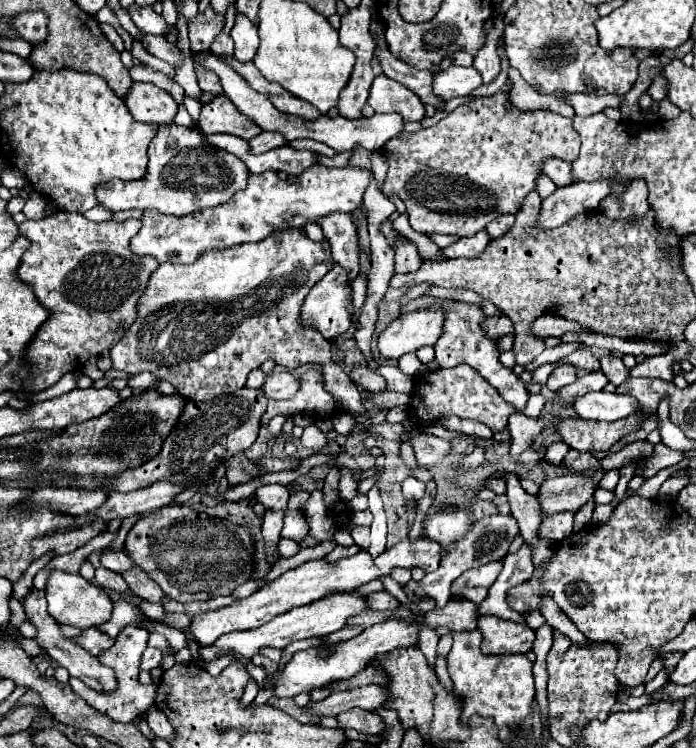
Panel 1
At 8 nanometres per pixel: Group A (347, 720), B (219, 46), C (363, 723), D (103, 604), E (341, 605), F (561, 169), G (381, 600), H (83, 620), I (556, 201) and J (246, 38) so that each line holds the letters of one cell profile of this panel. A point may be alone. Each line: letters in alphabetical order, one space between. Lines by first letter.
A C
B
D H
E
F
G
I
J

